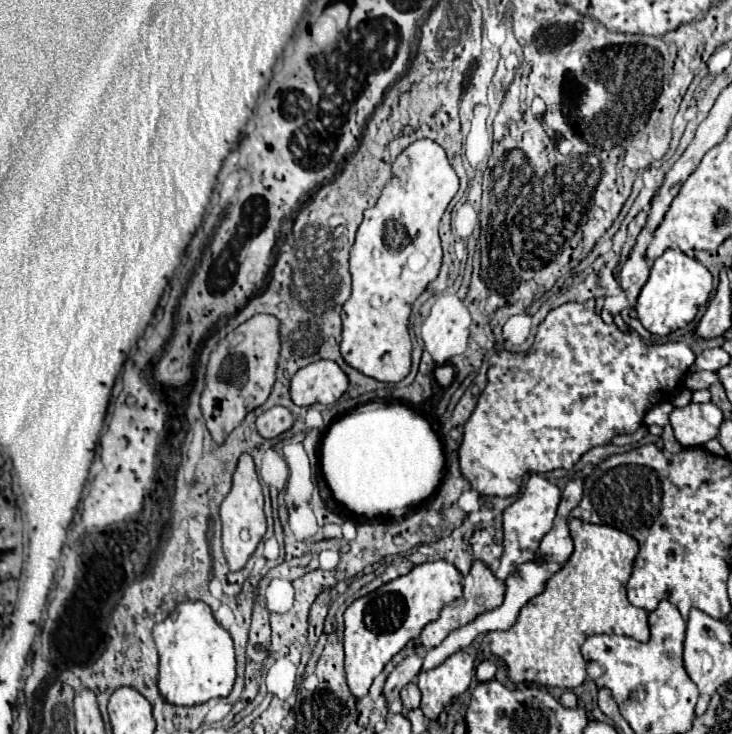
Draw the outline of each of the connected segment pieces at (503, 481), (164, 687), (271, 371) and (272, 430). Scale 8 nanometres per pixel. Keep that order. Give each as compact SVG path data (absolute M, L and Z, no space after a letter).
M587 300L587 302L567 302L559 308L553 308L547 318L539 324L535 342L531 346L531 354L521 354L521 352L509 352L509 350L497 350L491 358L489 358L489 384L487 388L481 392L477 408L473 410L471 418L465 424L465 436L463 436L463 444L459 448L459 462L461 462L461 474L471 482L471 488L477 490L479 494L485 496L513 496L519 492L523 476L525 474L545 474L557 468L563 470L571 470L575 466L575 462L591 448L595 446L605 446L613 440L613 436L619 434L633 434L641 424L643 418L647 414L647 410L651 410L653 406L661 404L661 402L669 402L679 388L683 386L685 374L689 372L689 368L695 364L695 352L691 350L689 344L685 342L667 342L667 344L645 344L641 340L641 336L635 330L629 332L621 332L617 328L617 324L605 324L603 318L597 314L595 310L595 300Z
M183 602L153 628L159 650L159 692L171 706L197 706L215 696L229 696L235 682L235 650L207 604Z
M259 314L227 334L217 350L211 354L205 388L201 392L201 412L217 444L223 444L227 436L245 420L249 412L261 406L275 384L275 370L279 360L279 320L275 316Z
M275 406L275 408L269 408L267 412L263 412L259 418L257 418L257 432L259 436L271 440L271 438L277 438L279 434L287 432L289 428L293 426L293 416L287 408L283 406Z

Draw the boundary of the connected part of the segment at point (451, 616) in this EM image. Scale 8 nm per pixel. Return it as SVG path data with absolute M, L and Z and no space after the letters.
M475 560L473 566L471 566L471 570L469 570L469 574L471 574L471 578L473 578L473 584L463 584L463 586L465 586L465 588L463 588L463 596L457 598L455 602L443 606L441 616L439 616L435 622L427 624L427 628L423 628L421 636L413 642L415 646L423 646L423 648L439 646L439 644L447 638L447 634L449 634L451 630L455 630L455 628L459 628L459 626L463 626L463 624L475 620L475 616L479 616L479 614L483 614L483 612L487 612L487 610L497 608L499 604L503 604L507 586L505 586L503 580L499 580L499 578L491 572L491 568L489 568L485 562Z

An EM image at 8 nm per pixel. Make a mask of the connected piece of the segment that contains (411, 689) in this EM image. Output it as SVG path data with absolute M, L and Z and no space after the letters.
M409 682L403 690L401 690L401 700L403 700L403 706L407 710L413 710L413 708L419 708L419 702L421 702L421 692L417 688L415 682Z

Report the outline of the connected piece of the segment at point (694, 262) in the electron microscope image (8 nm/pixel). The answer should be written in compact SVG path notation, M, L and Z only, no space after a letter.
M667 250L653 262L649 280L637 298L635 310L639 314L641 324L651 334L667 336L687 326L697 316L699 306L703 306L709 300L711 290L713 290L713 276L697 258L689 258L681 250Z

